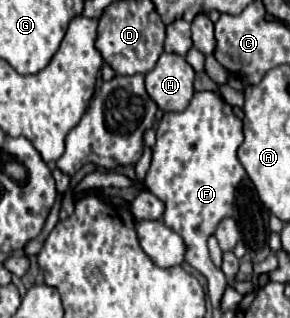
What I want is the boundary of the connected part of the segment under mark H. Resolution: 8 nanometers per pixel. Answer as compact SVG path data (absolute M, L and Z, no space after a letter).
M164 52L160 56L156 68L146 74L146 90L162 112L184 112L184 108L188 106L188 102L194 94L192 82L194 82L192 66L178 54L166 54Z

